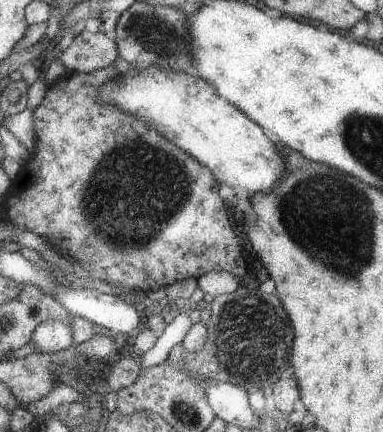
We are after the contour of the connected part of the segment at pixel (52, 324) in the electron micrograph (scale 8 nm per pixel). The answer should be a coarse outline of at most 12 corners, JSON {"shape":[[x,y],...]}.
{"shape":[[45,321],[32,336],[36,351],[57,353],[73,346],[65,321]]}

